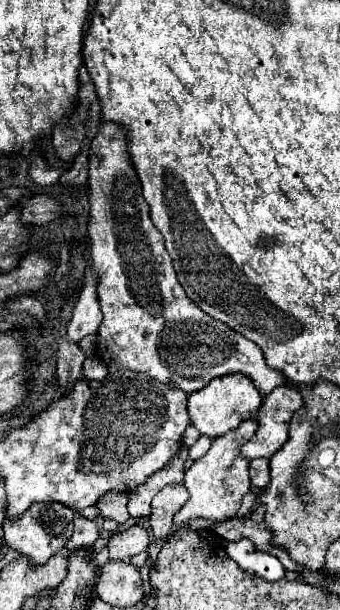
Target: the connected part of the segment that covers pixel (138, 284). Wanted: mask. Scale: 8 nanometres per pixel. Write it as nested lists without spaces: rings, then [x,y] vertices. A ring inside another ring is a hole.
[[[102,122],[98,134],[94,136],[90,150],[90,252],[92,252],[92,268],[98,272],[100,286],[98,286],[98,300],[102,308],[102,324],[98,330],[98,358],[108,364],[108,370],[138,370],[150,372],[152,378],[158,382],[172,382],[184,392],[192,394],[204,388],[212,378],[226,376],[240,372],[248,376],[254,386],[268,396],[276,386],[284,384],[286,378],[278,370],[270,370],[264,362],[262,350],[234,332],[230,326],[214,320],[206,312],[202,312],[184,292],[180,282],[176,280],[170,256],[166,254],[162,234],[150,220],[148,204],[142,196],[142,186],[138,174],[130,162],[128,144],[126,144],[126,130],[114,122]]]

